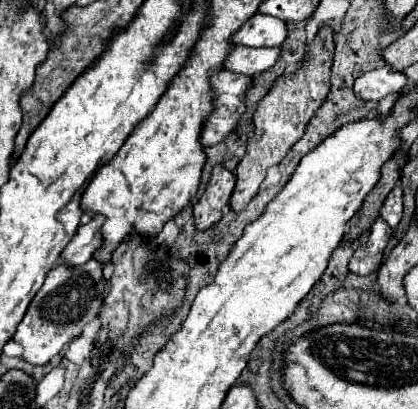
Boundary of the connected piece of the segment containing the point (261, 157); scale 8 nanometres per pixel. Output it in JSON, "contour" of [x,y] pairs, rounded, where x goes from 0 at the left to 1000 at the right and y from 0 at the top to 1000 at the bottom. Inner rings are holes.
{"contour":[[[768,68],[754,88],[749,117],[725,152],[725,161],[691,191],[672,186],[644,230],[620,249],[620,264],[605,284],[610,303],[610,337],[596,342],[591,352],[591,381],[572,396],[567,406],[567,455],[553,479],[553,509],[557,518],[581,518],[591,499],[610,484],[620,469],[624,445],[634,440],[639,411],[663,406],[682,377],[696,367],[696,357],[720,342],[720,333],[734,318],[739,293],[758,274],[758,264],[782,244],[787,220],[792,220],[792,161],[797,161],[797,73],[792,68]]]}

